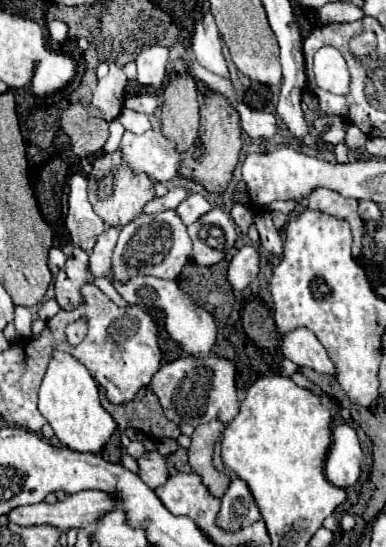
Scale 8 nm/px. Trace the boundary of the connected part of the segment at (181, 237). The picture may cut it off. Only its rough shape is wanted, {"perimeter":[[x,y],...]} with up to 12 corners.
{"perimeter":[[175,211],[119,233],[109,281],[177,279],[191,255]]}

